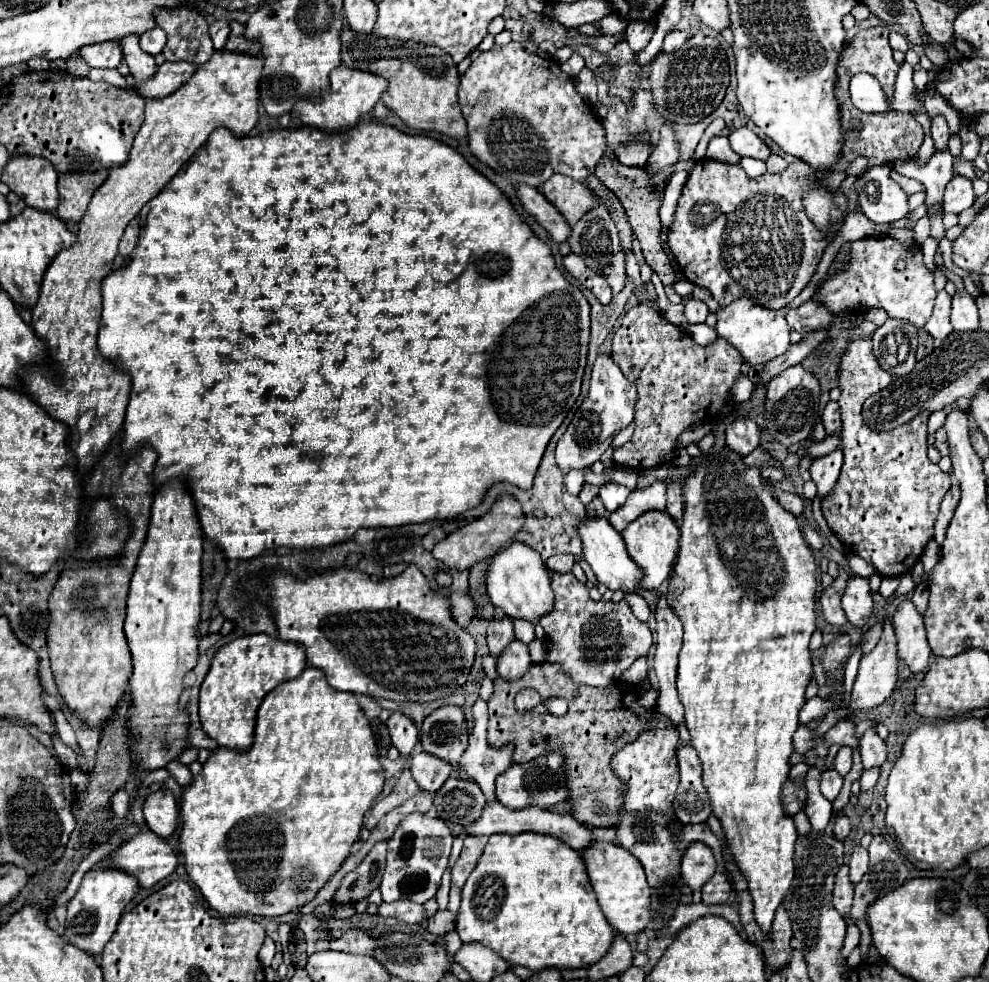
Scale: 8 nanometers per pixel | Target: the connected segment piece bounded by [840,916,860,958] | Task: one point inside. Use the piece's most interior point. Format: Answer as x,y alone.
852,934

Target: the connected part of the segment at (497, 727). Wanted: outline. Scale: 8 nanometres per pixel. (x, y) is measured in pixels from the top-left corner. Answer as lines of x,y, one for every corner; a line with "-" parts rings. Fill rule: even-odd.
534,664
534,668
530,668
530,672
516,682
508,682
502,678
494,680
494,692
488,700
488,710
490,710
490,722
488,722
488,740
490,746
502,746
502,744
514,744
514,762
526,762
532,760
534,756
540,756
546,748
560,748
566,756
566,778
568,778
568,788
570,788
570,800
572,800
572,816
582,822
582,824
592,824
592,826
614,826
618,820
618,808
620,808
620,784
618,780
614,780
612,772
610,772
610,756
614,752
618,752
618,748
626,746
630,740
634,740
634,736
638,736
638,732
642,732
642,728
646,728
646,720
650,720
650,716
654,716
654,708
656,708
656,690
646,692
644,696
638,696
638,690
634,686
626,686
624,682
618,684
610,684
610,688
586,688
580,684
574,684
568,676
562,676
562,672
558,672
558,668
554,668
554,664
-
520,688
534,688
540,696
542,702
528,710
528,712
518,712
514,708
514,696
518,694
-
546,698
564,698
568,700
570,708
568,714
558,718
554,714
548,712
546,708

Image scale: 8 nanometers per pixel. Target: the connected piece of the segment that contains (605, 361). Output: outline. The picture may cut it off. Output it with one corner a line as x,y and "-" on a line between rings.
598,354
592,368
588,396
580,404
580,414
574,414
570,426
566,428
564,436
558,440
556,446
556,464
560,466
560,470
568,472
572,468
584,468
600,460
602,452
612,444
614,436
632,422
634,402
636,402
634,384
622,374
620,366
614,364
610,354

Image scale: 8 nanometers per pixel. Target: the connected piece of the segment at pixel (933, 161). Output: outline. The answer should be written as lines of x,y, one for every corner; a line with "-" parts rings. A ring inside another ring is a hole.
938,150
934,156
928,160
928,164
918,166
914,159
894,162
893,170
904,176
916,178
926,186
926,206
928,212
932,214
936,204
942,202
942,194
946,184
952,180
954,170
952,170
952,154
948,150

